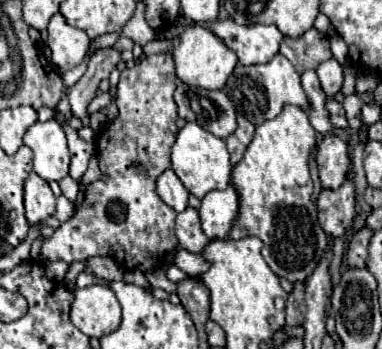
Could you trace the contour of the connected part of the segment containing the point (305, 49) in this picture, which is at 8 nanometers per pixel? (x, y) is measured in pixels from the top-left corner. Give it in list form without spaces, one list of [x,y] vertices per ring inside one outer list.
[[[316,28],[308,30],[300,38],[284,38],[280,44],[280,54],[284,54],[296,68],[296,72],[304,72],[308,68],[318,68],[324,60],[332,56],[328,38],[322,36]]]

